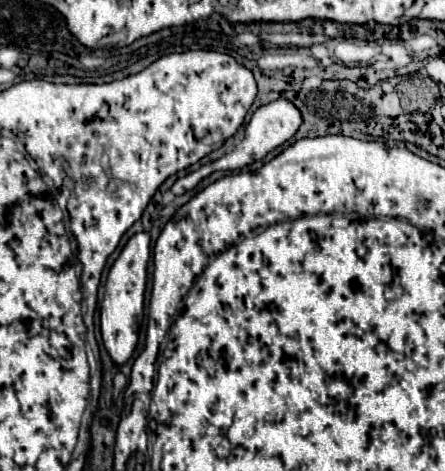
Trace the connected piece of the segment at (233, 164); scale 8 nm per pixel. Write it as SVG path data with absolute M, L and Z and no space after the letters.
M276 99L276 101L268 103L268 105L258 107L258 109L252 113L252 117L250 117L250 121L248 121L248 125L246 125L246 129L244 129L244 139L234 147L232 153L226 153L224 157L216 159L214 163L204 165L204 167L200 167L198 171L192 171L192 173L188 173L186 177L178 179L178 181L172 185L170 191L172 191L174 195L182 195L182 193L194 189L204 177L208 177L208 175L214 173L214 171L234 171L234 169L242 169L242 167L246 167L246 165L250 165L250 163L254 163L254 161L260 161L266 153L270 153L270 151L276 149L278 145L282 145L282 143L286 143L288 139L292 139L292 135L294 135L294 133L298 131L298 127L300 127L300 123L302 123L300 111L298 111L290 101L286 101L286 99Z

